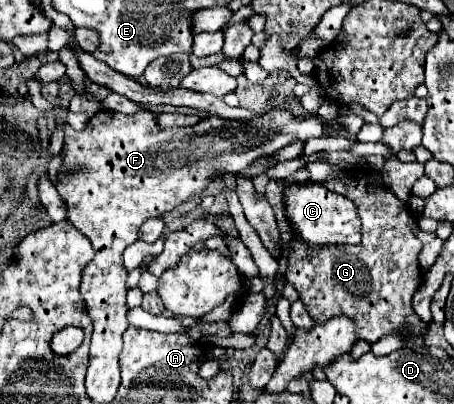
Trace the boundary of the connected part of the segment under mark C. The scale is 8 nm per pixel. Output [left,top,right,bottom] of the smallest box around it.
[284,183,360,245]

